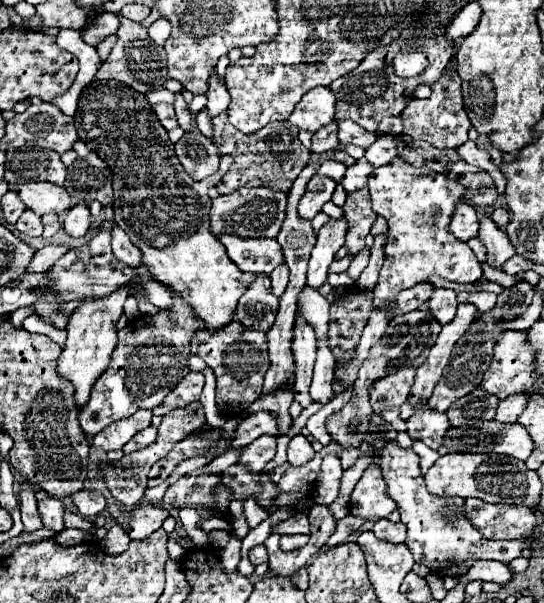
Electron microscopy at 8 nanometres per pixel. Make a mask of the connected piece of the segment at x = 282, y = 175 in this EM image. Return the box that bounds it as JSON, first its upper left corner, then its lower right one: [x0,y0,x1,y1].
[212,111,312,195]

